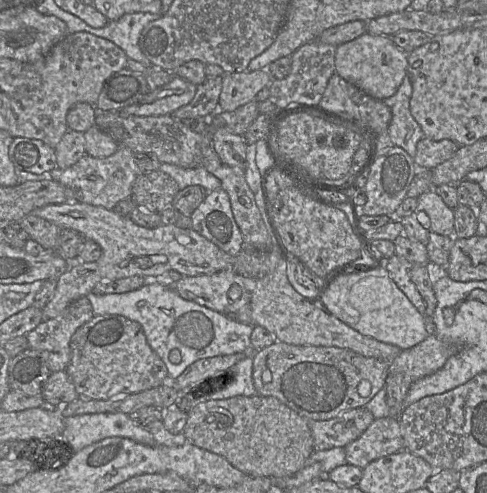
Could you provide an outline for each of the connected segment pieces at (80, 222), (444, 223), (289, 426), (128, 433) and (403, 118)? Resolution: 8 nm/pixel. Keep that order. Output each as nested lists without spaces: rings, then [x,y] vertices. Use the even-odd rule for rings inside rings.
[[[66,202],[63,204],[48,204],[31,212],[46,219],[60,228],[69,228],[81,233],[87,240],[95,241],[102,249],[101,257],[95,262],[75,262],[60,275],[52,299],[42,308],[43,320],[49,320],[59,315],[70,303],[84,297],[93,291],[94,287],[105,281],[112,281],[132,276],[153,280],[162,274],[174,270],[183,276],[198,276],[214,274],[222,270],[232,271],[234,259],[214,243],[191,229],[181,229],[176,225],[161,225],[156,228],[145,228],[135,224],[129,216],[121,216],[113,210],[93,206],[82,202]]]
[[[430,189],[417,198],[416,213],[424,211],[429,216],[429,231],[444,236],[454,235],[454,211]]]
[[[235,396],[208,400],[195,405],[187,413],[183,429],[187,442],[225,458],[233,467],[251,477],[283,477],[299,471],[314,450],[309,420],[272,396]]]
[[[124,413],[83,414],[64,419],[61,439],[74,453],[108,437],[128,438],[146,446],[156,446],[150,432]]]
[[[406,74],[397,92],[383,102],[392,113],[388,133],[394,146],[401,147],[414,159],[417,143],[424,133],[410,112],[411,95],[412,84]]]

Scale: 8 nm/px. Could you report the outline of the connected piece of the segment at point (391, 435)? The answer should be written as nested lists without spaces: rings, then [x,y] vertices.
[[[383,417],[372,424],[345,448],[348,464],[364,469],[369,463],[381,457],[404,449],[404,439],[399,418]]]

